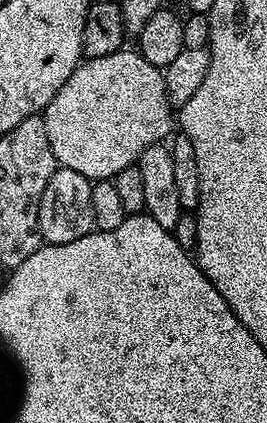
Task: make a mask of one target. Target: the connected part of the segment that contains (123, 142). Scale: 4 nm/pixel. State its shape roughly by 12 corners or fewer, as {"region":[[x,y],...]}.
{"region":[[131,47],[81,60],[42,116],[93,183],[174,129],[163,72]]}

